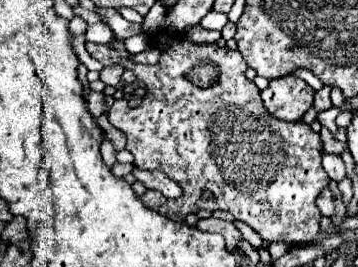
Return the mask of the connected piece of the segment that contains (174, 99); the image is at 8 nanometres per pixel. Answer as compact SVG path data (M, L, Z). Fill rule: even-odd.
M172 35L168 47L162 49L160 61L156 65L140 65L132 63L132 53L126 51L124 39L112 37L108 43L90 43L86 41L88 53L98 59L104 67L122 65L124 69L132 69L138 79L146 85L146 97L140 107L130 109L128 103L116 101L108 113L108 121L120 129L128 143L126 149L134 155L134 165L140 169L160 169L170 179L174 179L182 187L182 197L166 199L156 191L142 195L142 203L148 209L154 209L160 215L166 215L172 221L184 221L186 215L198 213L200 209L224 209L230 211L238 221L250 225L266 243L288 243L290 247L310 245L316 241L320 233L320 211L316 207L316 197L324 187L328 187L328 175L322 169L320 155L320 135L310 129L308 123L296 121L280 121L274 119L266 109L260 96L260 89L250 81L246 73L246 63L238 51L230 51L228 47L218 47L216 43L198 45L192 43L186 35ZM210 59L220 67L220 83L208 89L200 89L186 81L184 73L192 69L198 61ZM210 191L212 199L204 199L202 193Z

